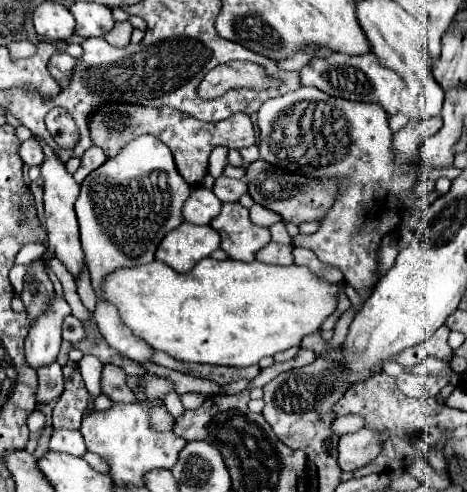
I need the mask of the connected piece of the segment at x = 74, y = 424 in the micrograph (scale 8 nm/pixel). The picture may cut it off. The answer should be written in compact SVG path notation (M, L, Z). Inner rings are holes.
M76 361L64 365L64 393L60 395L52 419L56 429L80 429L82 411L88 405L88 391L84 387L80 367Z

